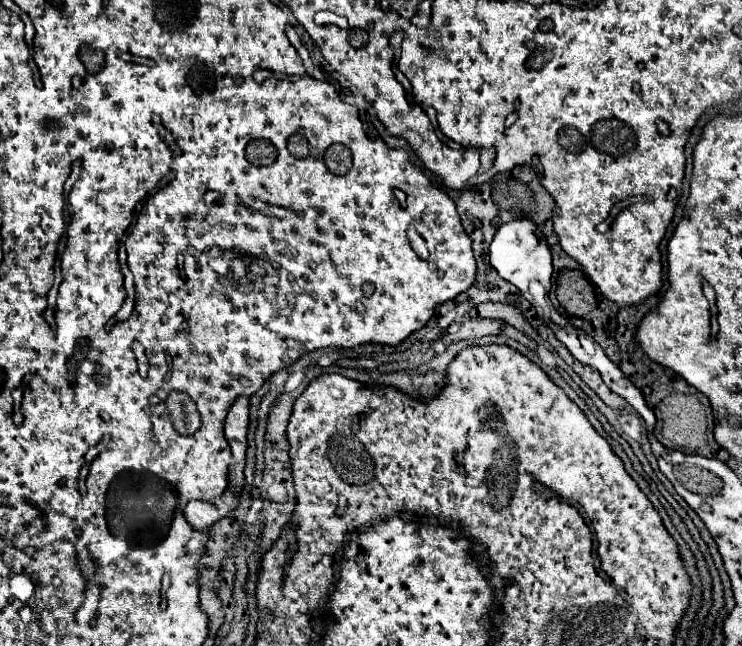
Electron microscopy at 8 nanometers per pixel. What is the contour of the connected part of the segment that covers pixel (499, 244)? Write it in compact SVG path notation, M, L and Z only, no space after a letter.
M514 219L514 221L498 227L498 231L494 235L494 241L490 243L488 259L490 259L490 265L498 271L498 275L502 279L506 279L508 283L512 283L514 287L518 287L522 297L528 299L538 309L538 313L542 313L540 305L536 305L532 295L528 293L528 285L530 285L530 281L540 281L546 289L550 289L552 255L550 255L550 249L546 245L544 235L536 229L532 219Z

